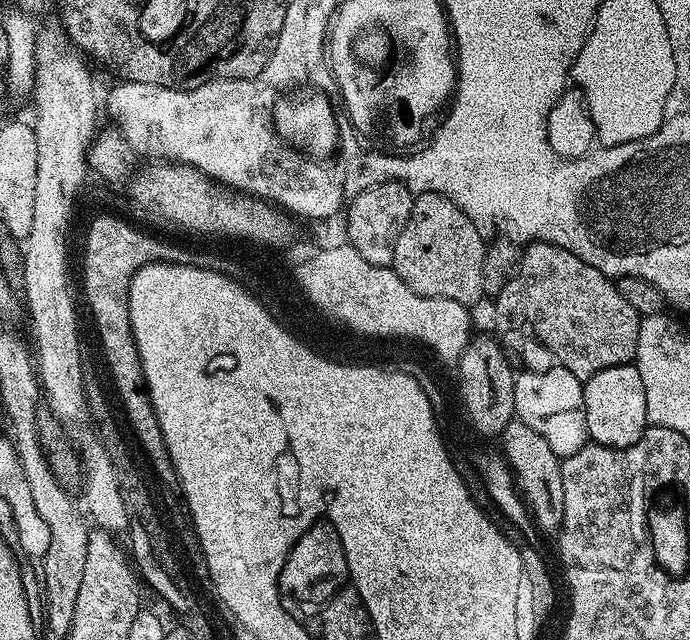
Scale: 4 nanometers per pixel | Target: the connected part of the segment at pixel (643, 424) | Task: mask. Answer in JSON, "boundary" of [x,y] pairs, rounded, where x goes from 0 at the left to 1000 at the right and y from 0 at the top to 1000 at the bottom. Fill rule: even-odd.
{"boundary":[[[920,567],[867,578],[867,584],[845,595],[845,602],[854,689],[886,700],[919,697],[941,667],[936,647],[936,603],[930,603],[930,584],[925,584]]]}

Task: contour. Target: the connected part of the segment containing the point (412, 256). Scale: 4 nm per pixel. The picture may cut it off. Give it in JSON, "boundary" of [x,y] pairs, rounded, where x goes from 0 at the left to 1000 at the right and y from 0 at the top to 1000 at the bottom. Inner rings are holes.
{"boundary":[[[610,300],[599,311],[594,341],[577,366],[577,378],[571,378],[571,403],[565,414],[570,425],[575,425],[588,447],[613,463],[629,466],[652,466],[658,472],[674,478],[686,478],[699,469],[699,403],[704,386],[704,375],[697,358],[678,344],[678,333],[662,319],[636,306],[633,300]],[[609,331],[628,331],[638,338],[638,344],[609,344]]]}

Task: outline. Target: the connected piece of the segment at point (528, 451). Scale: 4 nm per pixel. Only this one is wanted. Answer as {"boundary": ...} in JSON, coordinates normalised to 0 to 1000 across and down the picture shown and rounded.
{"boundary":[[[746,653],[725,677],[722,692],[730,698],[725,698],[728,711],[741,731],[746,745],[746,758],[764,789],[775,823],[784,833],[786,830],[804,833],[814,816],[814,784],[817,784],[813,714],[806,713],[803,703],[797,703],[797,695],[791,692],[791,684],[786,684],[786,678],[768,672],[762,659]]]}

